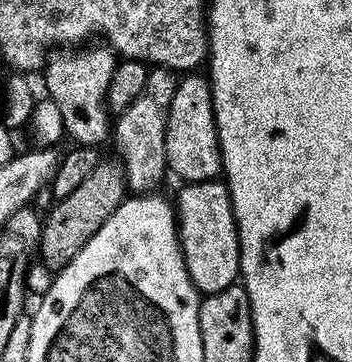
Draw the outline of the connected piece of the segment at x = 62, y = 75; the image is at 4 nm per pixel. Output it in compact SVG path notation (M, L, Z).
M83 44L78 48L63 48L52 53L41 71L43 82L47 85L46 97L52 98L57 108L61 108L61 116L65 116L67 134L75 137L75 140L82 139L79 137L83 134L83 126L79 120L106 118L108 114L107 89L117 65L117 55L110 46L91 45L95 44Z

